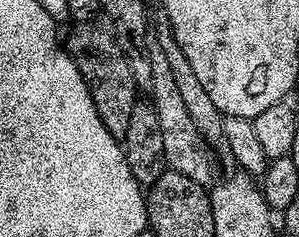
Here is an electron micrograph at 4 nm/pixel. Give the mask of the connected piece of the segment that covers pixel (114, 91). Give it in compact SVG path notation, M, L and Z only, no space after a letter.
M102 16L93 17L87 22L76 22L71 28L71 35L65 38L65 49L77 64L93 96L93 104L97 104L101 124L109 128L112 136L122 140L137 101L137 87L133 72L125 60L125 52L121 52L121 44L117 44L117 32L109 19Z

